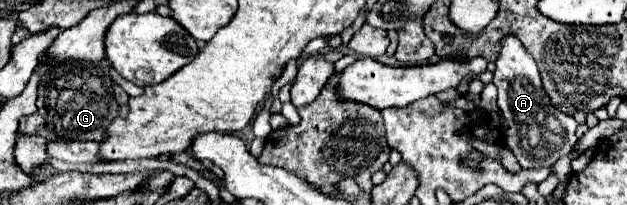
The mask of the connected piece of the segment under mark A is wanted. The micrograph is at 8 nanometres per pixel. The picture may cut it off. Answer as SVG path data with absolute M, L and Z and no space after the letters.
M507 34L501 40L501 50L495 66L497 68L493 72L495 74L493 84L499 90L497 104L505 118L503 124L505 146L515 154L515 158L523 168L539 168L539 166L549 168L557 158L565 156L577 144L577 136L575 136L577 122L573 120L573 116L559 112L549 102L541 86L539 70L533 56L513 34Z

